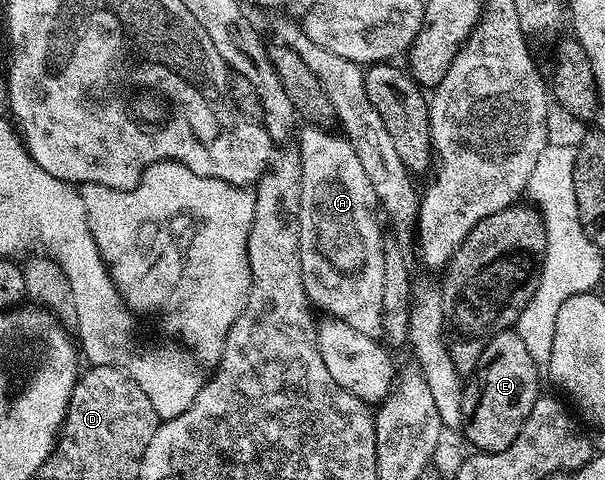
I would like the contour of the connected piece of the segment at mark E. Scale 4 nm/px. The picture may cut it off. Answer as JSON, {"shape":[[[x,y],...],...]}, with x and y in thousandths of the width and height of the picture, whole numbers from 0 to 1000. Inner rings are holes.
{"shape":[[[850,688],[820,692],[817,704],[797,729],[777,790],[767,810],[764,838],[764,902],[790,942],[821,942],[836,938],[850,913],[856,913],[856,896],[863,896],[863,879],[883,854],[883,838],[893,831],[894,760],[876,746],[863,704]]]}

